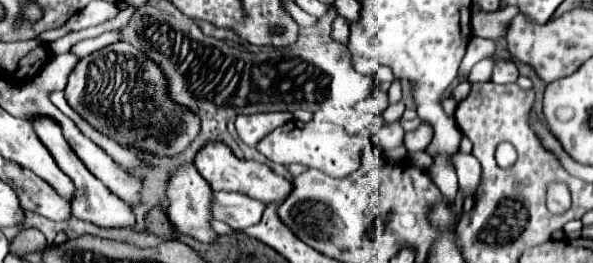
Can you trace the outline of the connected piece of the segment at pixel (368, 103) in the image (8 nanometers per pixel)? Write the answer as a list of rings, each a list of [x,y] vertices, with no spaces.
[[[380,91],[380,94],[377,97],[369,97],[365,102],[359,102],[357,108],[368,108],[369,113],[371,114],[382,114],[383,111],[388,107],[388,94],[387,92]]]

